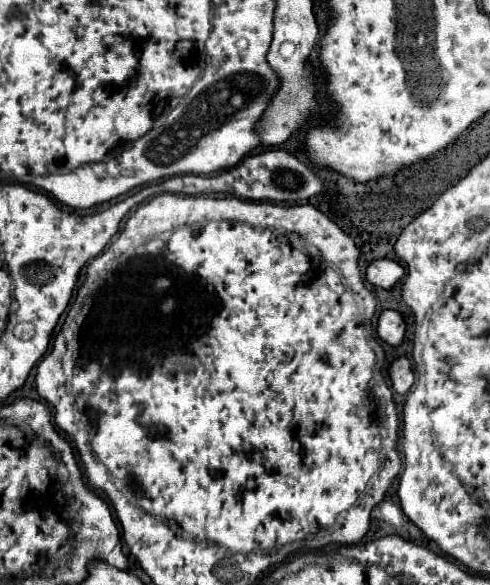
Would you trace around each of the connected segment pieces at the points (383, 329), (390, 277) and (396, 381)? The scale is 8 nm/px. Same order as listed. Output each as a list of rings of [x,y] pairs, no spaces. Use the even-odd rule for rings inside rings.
[[[389,309],[383,311],[379,315],[379,321],[377,321],[377,333],[385,343],[389,343],[393,347],[401,345],[403,337],[405,337],[405,319],[403,319],[403,315],[397,313],[397,311],[389,311]]]
[[[377,259],[367,267],[367,281],[375,287],[393,289],[405,277],[405,269],[393,259]]]
[[[407,357],[395,359],[395,361],[391,363],[389,373],[391,373],[393,389],[395,389],[397,393],[401,393],[401,395],[409,393],[409,389],[411,389],[411,385],[413,385],[413,381],[415,381],[415,373],[413,373],[413,369],[411,369],[409,359],[407,359]]]

